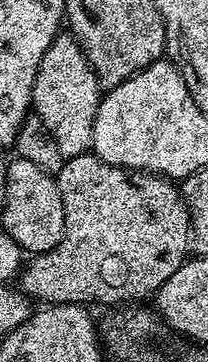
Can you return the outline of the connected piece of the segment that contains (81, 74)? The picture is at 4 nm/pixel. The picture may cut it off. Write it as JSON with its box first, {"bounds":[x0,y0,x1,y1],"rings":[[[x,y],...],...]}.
{"bounds":[31,32,100,159],"rings":[[[60,32],[37,67],[31,108],[37,120],[45,123],[45,131],[53,135],[64,159],[76,157],[91,149],[93,123],[97,119],[100,96],[99,80],[91,64],[87,62],[86,55],[70,32]]]}

